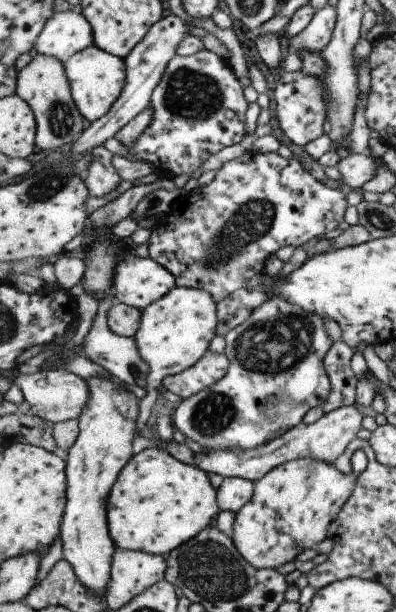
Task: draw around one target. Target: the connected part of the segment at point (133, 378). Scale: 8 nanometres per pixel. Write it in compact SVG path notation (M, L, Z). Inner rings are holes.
M111 290L107 293L107 297L103 297L99 303L99 313L95 317L95 322L91 331L85 337L85 355L94 363L105 367L110 374L116 376L121 383L133 385L147 389L149 382L149 365L143 361L141 353L137 347L137 343L133 337L126 337L114 333L108 325L107 313L115 302L115 296Z

